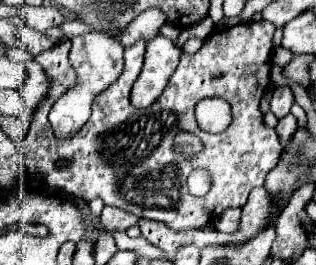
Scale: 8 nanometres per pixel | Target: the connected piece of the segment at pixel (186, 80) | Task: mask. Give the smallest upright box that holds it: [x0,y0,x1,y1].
[18,20,282,230]

